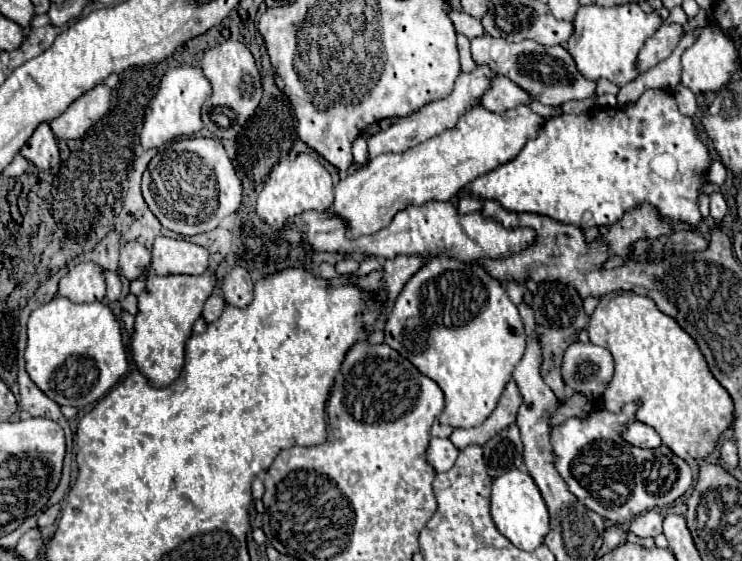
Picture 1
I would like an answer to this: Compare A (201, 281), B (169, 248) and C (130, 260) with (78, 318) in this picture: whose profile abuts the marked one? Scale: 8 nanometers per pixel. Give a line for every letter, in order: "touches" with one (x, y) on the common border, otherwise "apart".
A: touches (129, 351)
B: apart
C: apart

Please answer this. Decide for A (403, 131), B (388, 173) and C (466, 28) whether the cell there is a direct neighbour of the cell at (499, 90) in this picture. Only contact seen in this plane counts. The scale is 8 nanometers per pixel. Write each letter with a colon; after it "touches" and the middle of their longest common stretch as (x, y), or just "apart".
A: touches (486, 89)
B: touches (504, 111)
C: apart

